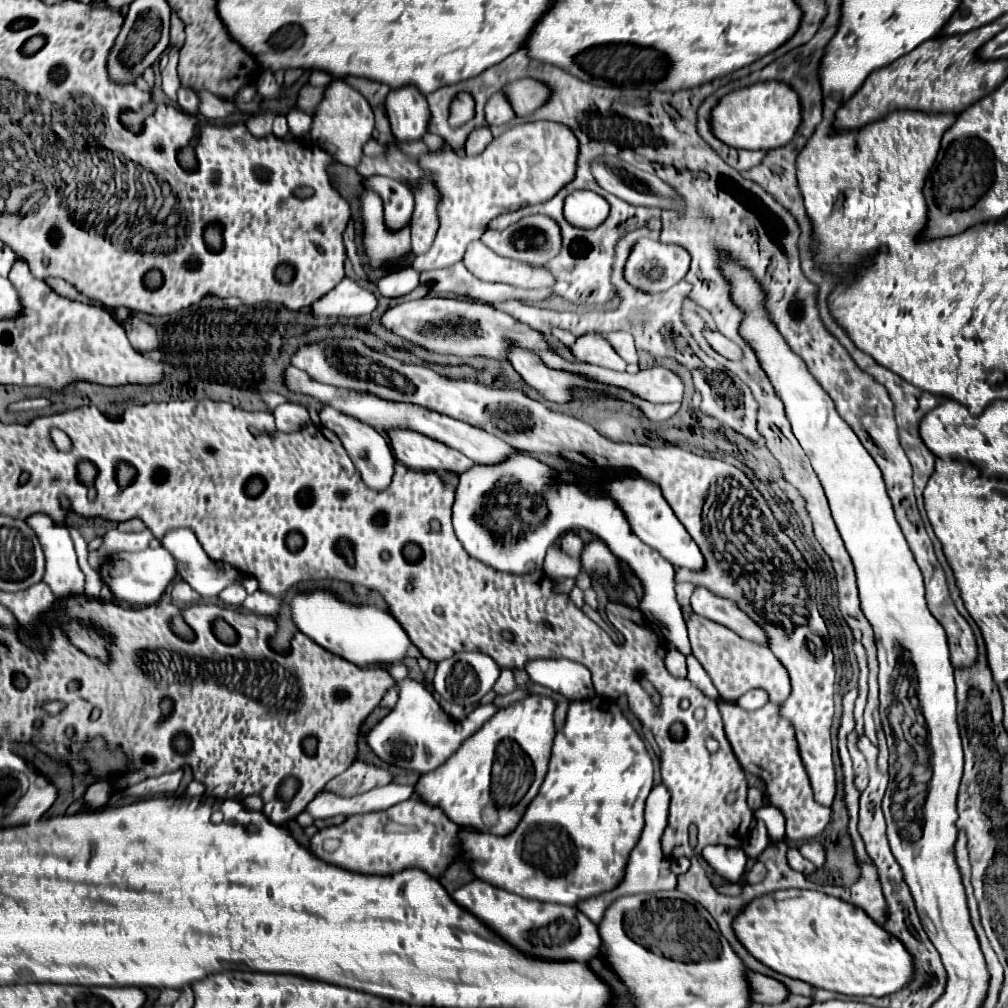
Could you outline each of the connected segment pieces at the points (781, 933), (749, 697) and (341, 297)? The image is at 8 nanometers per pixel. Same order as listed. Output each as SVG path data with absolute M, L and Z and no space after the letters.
M787 889L761 895L741 909L737 919L733 921L733 929L739 937L739 943L743 943L743 947L765 967L791 979L811 983L817 989L827 989L853 997L883 997L903 989L913 977L913 959L899 939L879 927L871 917L865 915L863 909L837 897L823 895L819 891Z
M751 689L741 699L737 699L737 705L747 709L747 711L755 711L755 709L763 707L767 701L769 701L769 697L767 697L767 693L763 689Z
M345 277L333 291L313 303L313 313L319 317L363 317L377 307L371 291L359 287L353 279Z

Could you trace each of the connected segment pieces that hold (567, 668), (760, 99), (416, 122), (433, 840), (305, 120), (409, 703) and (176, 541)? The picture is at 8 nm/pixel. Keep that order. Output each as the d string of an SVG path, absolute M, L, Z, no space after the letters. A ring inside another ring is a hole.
M535 659L527 663L525 671L529 673L533 683L539 683L555 693L561 693L569 701L581 701L587 697L595 697L589 669L575 661Z
M765 81L741 87L727 93L711 109L711 131L729 147L735 149L775 149L787 145L801 123L801 103L789 85L779 81Z
M413 87L389 91L385 101L391 133L397 141L419 141L427 133L429 107L425 95Z
M407 799L387 811L355 815L349 817L339 827L325 827L317 831L311 837L309 851L321 861L339 865L341 869L353 873L391 875L401 869L417 867L429 873L431 877L439 879L455 859L457 845L459 845L457 839L459 831L461 829L453 821L449 821L441 809L415 799ZM327 839L337 841L337 849L333 853L327 853L323 847Z
M295 107L287 113L287 119L289 119L289 129L291 129L291 133L295 137L301 137L301 135L305 135L311 129L309 127L309 115L299 111L299 109L295 109Z
M403 679L403 691L397 705L365 735L365 741L383 763L423 775L443 765L469 735L473 735L489 721L489 717L495 715L495 711L499 711L495 703L479 705L473 713L467 715L467 719L453 721L421 683Z
M171 529L165 533L165 537L161 537L161 547L167 549L167 553L171 553L171 557L175 557L175 565L179 569L179 577L189 583L201 597L217 597L221 589L225 589L227 585L231 585L235 581L235 577L239 577L241 573L237 569L231 567L223 567L221 563L213 563L205 551L201 549L197 537L193 535L193 531L189 529Z

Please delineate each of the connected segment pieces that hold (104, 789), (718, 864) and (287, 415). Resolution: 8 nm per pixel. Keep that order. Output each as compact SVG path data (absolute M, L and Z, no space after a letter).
M95 783L93 787L86 789L84 800L85 805L92 809L103 808L111 795L111 787L107 783Z
M707 845L703 849L703 857L727 881L731 881L731 883L741 881L741 877L745 873L745 865L747 865L747 855L741 847L727 849L725 845Z
M295 403L279 405L277 409L273 409L273 415L275 415L275 423L279 431L295 431L311 423L307 409Z

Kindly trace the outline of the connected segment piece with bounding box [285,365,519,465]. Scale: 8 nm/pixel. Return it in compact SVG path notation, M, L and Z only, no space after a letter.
M293 365L285 371L285 379L287 379L287 387L291 391L299 391L299 393L307 393L311 397L317 397L317 399L329 403L331 407L341 409L343 413L353 415L353 417L369 423L377 431L387 431L387 429L395 429L395 427L415 429L415 431L425 433L425 435L429 435L437 441L443 441L445 445L451 445L453 449L459 449L469 459L473 459L477 465L497 465L497 463L503 463L507 457L519 453L519 449L515 449L513 445L507 445L503 439L499 439L499 437L495 437L495 435L491 435L483 429L471 427L463 421L443 417L435 411L427 411L427 409L411 405L411 403L391 403L391 401L383 401L379 397L373 397L371 393L355 393L355 391L347 391L347 389L337 389L337 387L331 387L331 385L325 385L325 383L317 383L317 381L311 381L311 377L307 377L305 371L301 371Z

